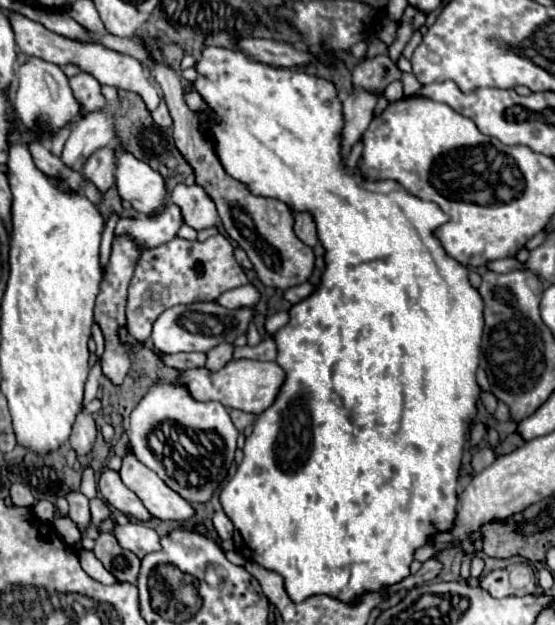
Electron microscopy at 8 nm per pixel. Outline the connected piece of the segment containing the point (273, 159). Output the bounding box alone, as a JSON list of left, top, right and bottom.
[191,46,485,602]

